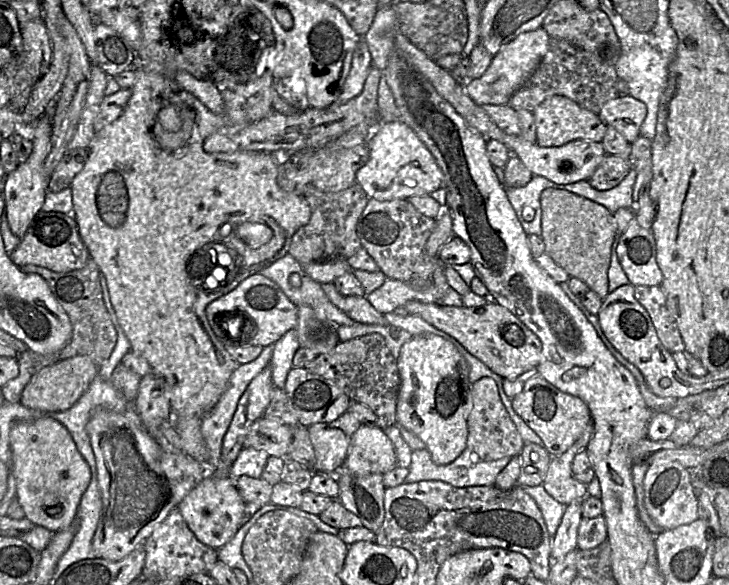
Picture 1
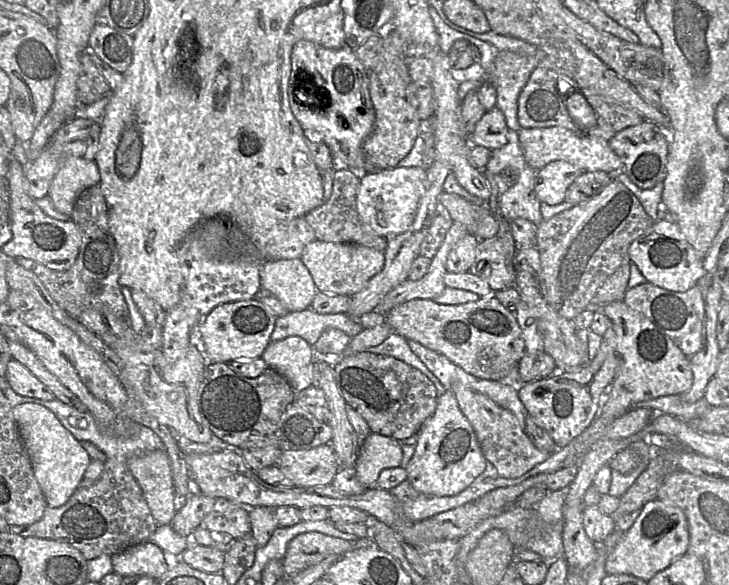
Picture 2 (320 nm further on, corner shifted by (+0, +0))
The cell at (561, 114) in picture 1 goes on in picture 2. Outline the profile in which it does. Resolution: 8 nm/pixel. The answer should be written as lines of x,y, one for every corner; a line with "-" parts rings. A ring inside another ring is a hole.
553,126
546,128
526,128
518,132
519,143
528,165
539,170
552,161
566,161
580,171
604,171
616,174
622,170
622,161
611,149
608,141
599,136
585,136
569,129

